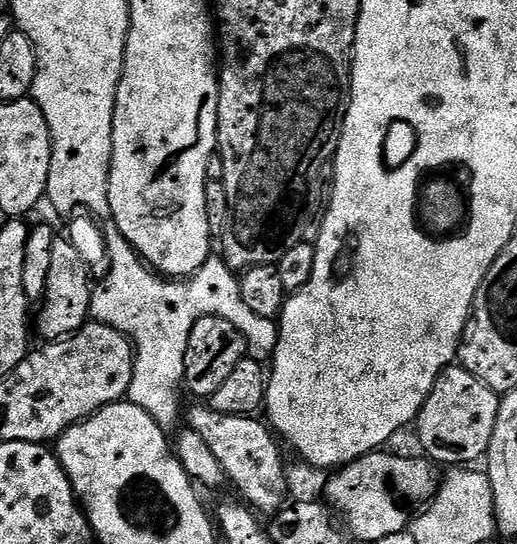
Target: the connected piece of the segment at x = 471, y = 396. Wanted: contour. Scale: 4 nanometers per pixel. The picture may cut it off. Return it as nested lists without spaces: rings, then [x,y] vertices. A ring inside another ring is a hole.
[[[459,367],[443,369],[414,422],[420,445],[425,449],[423,452],[433,462],[441,461],[447,467],[468,467],[479,457],[481,460],[490,447],[490,435],[494,435],[494,419],[498,417],[499,406],[497,393],[470,375],[470,371]]]

